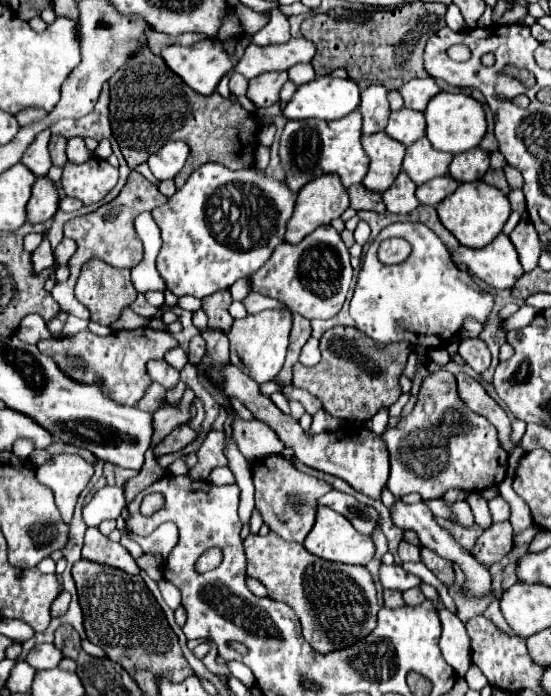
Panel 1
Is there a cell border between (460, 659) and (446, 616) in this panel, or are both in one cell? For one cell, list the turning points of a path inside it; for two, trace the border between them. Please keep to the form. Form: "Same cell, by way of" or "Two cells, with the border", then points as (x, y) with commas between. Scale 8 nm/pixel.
Same cell, by way of (457, 638)

